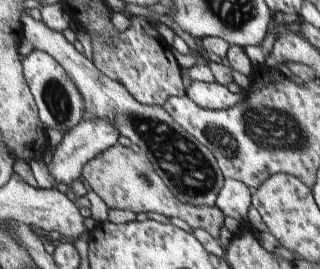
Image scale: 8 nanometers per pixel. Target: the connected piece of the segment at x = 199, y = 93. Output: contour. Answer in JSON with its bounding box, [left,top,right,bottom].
[186,81,248,110]

